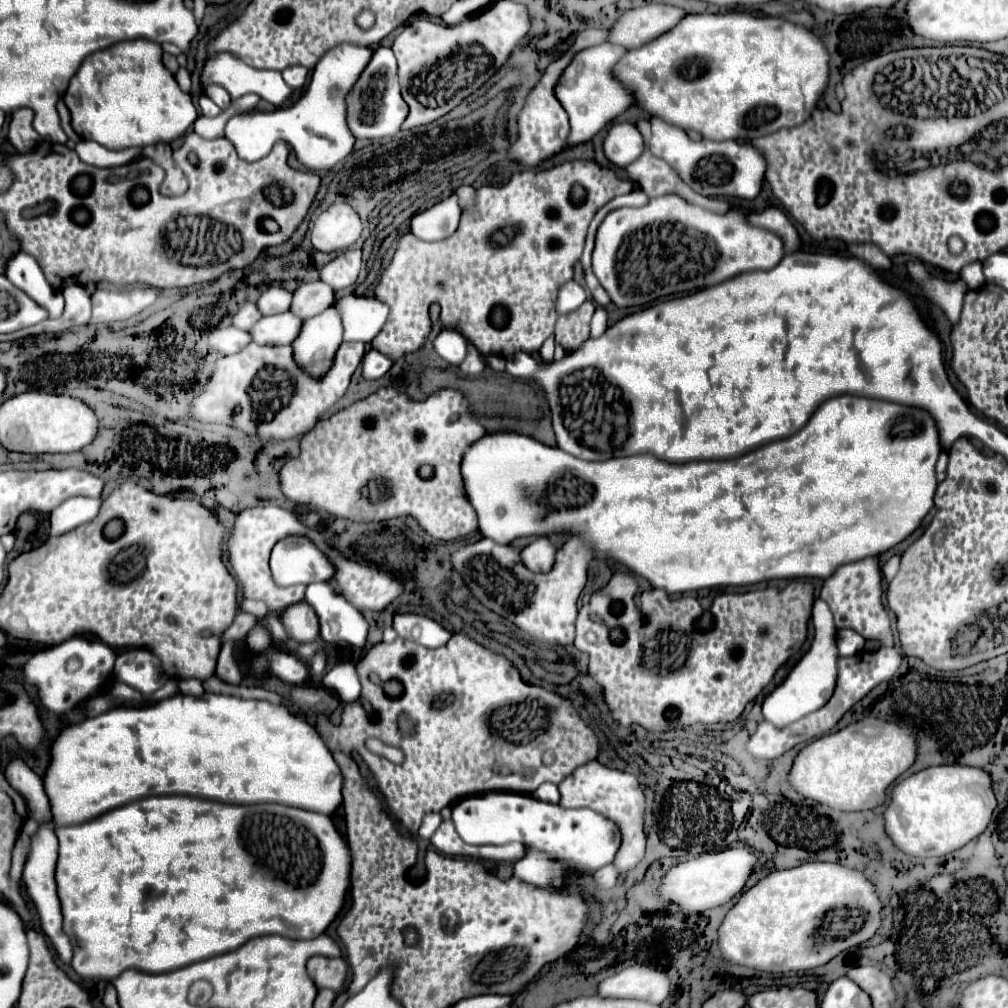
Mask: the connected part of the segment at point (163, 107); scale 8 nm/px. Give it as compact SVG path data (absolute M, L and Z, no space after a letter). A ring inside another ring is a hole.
M137 39L137 41L123 41L115 47L97 51L89 55L75 77L69 83L69 89L63 95L67 109L71 111L71 125L73 131L81 139L97 141L107 149L129 149L129 147L145 147L157 143L173 143L177 137L183 137L187 129L197 119L197 109L187 93L183 93L175 81L175 77L165 69L161 63L161 45Z

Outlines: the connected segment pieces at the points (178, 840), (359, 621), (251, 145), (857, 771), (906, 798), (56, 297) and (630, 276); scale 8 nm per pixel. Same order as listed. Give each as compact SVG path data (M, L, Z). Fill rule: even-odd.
M167 795L167 797L145 797L113 809L89 823L55 827L59 839L59 861L57 861L57 889L63 909L63 929L73 939L73 965L79 977L109 981L121 975L125 969L137 969L145 973L169 973L187 967L195 961L215 957L219 953L229 953L253 937L259 935L283 935L289 939L315 939L325 933L325 929L335 921L343 909L345 895L351 887L351 849L341 833L335 829L331 817L295 809L287 805L227 805L219 801L187 797L187 795Z
M313 583L307 587L305 601L315 609L325 643L347 641L351 647L363 649L367 641L365 617L349 605L329 583Z
M341 43L327 51L313 69L311 81L305 93L291 105L275 111L239 111L235 113L225 127L225 137L235 145L237 153L245 161L259 161L263 159L275 141L287 141L299 157L299 161L311 171L323 171L337 165L345 159L355 145L355 135L347 125L347 103L345 97L369 65L373 49Z
M865 717L809 743L795 759L789 783L801 795L839 807L841 811L865 811L885 803L887 787L917 759L919 737L901 723Z
M967 765L929 767L907 777L893 789L891 805L885 809L885 829L893 839L893 843L903 853L911 857L941 857L977 839L987 829L995 807L997 807L997 799L995 799L991 777L987 771L977 767L967 767Z
M25 251L15 253L5 265L5 277L15 287L19 287L27 295L31 295L31 299L35 299L35 303L39 303L41 307L47 307L49 317L59 317L63 313L61 291L55 291L47 283L39 263L29 253L25 253Z
M659 195L645 207L621 207L603 219L595 239L593 273L617 307L641 307L657 301L659 297L705 289L747 271L771 269L783 257L783 239L769 229L751 225L743 211L729 209L727 213L719 215L691 205L679 195Z

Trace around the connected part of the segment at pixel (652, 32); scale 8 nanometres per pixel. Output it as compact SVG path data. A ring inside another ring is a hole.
M647 5L627 15L619 17L611 29L611 43L623 43L623 47L633 49L657 39L665 31L671 31L687 15L685 9L673 5Z

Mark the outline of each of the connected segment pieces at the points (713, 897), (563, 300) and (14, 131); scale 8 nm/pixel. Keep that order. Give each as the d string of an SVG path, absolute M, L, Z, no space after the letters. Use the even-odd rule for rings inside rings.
M749 847L727 849L719 853L705 853L697 859L675 865L667 871L659 893L663 895L671 911L705 911L729 903L737 893L741 893L755 869L757 857Z
M569 281L561 287L559 291L559 297L557 297L557 313L559 315L565 315L565 313L571 313L575 309L579 309L583 303L587 301L587 293L585 289L575 283L575 281Z
M15 109L11 111L11 121L9 121L9 141L19 153L29 153L33 151L41 137L33 129L33 111L31 109Z

